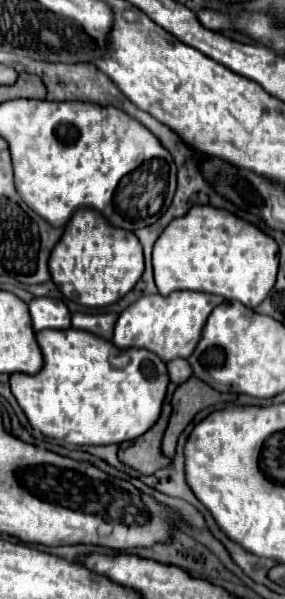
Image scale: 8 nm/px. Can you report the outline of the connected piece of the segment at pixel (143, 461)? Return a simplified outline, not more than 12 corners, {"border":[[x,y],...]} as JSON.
{"border":[[170,406],[146,434],[120,444],[120,462],[144,476],[168,466],[160,452]]}

